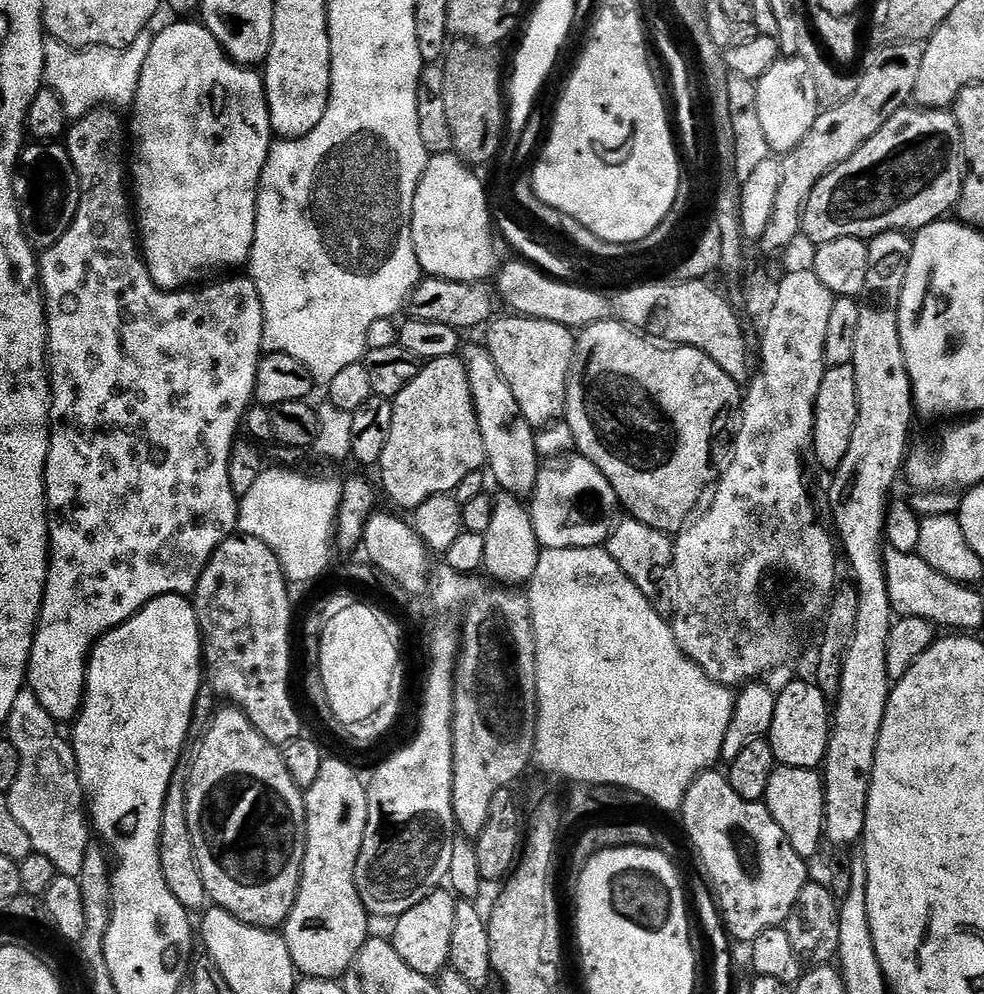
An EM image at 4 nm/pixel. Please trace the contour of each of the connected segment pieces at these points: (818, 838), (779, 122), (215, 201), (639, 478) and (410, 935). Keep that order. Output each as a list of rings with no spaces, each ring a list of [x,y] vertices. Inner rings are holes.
[[[777,766],[772,772],[770,786],[766,786],[763,803],[786,834],[790,846],[798,855],[811,858],[824,840],[824,778],[810,768],[785,768]]]
[[[799,56],[781,57],[766,74],[760,76],[755,85],[758,119],[762,122],[762,130],[766,130],[771,151],[783,154],[794,150],[810,126],[814,126],[820,113],[820,102],[806,62]]]
[[[203,23],[172,24],[164,28],[156,37],[151,37],[148,46],[146,66],[142,66],[142,78],[138,82],[138,94],[130,105],[132,111],[132,136],[130,132],[130,184],[134,189],[134,220],[138,225],[138,240],[142,245],[144,264],[150,278],[165,292],[187,289],[199,276],[216,272],[219,268],[236,268],[247,265],[248,255],[254,246],[256,233],[256,195],[260,189],[260,179],[274,143],[274,133],[270,122],[268,99],[264,89],[264,77],[251,67],[235,64],[225,54],[220,43],[210,34]],[[210,238],[226,238],[226,248],[212,250]]]
[[[609,318],[607,320],[599,320],[594,322],[590,327],[583,329],[578,336],[578,352],[581,357],[588,356],[588,361],[584,365],[573,367],[572,375],[568,378],[568,389],[566,390],[566,402],[564,403],[563,415],[566,417],[566,421],[570,426],[570,430],[574,434],[574,442],[576,443],[575,451],[581,456],[585,456],[590,462],[594,462],[594,466],[598,466],[598,470],[606,478],[606,482],[610,482],[610,486],[614,486],[614,494],[618,501],[619,507],[621,509],[625,508],[627,515],[631,519],[637,520],[638,522],[646,522],[646,526],[650,526],[654,530],[659,532],[666,532],[669,534],[675,533],[677,530],[684,527],[686,521],[697,511],[698,505],[701,503],[700,495],[704,492],[704,487],[711,485],[714,480],[714,472],[712,476],[712,443],[716,440],[716,435],[719,432],[724,432],[728,428],[728,415],[735,413],[739,409],[742,403],[742,388],[741,385],[737,384],[736,381],[730,378],[730,374],[726,374],[726,370],[722,370],[722,366],[718,366],[718,362],[714,362],[706,354],[702,354],[702,350],[697,348],[685,348],[683,346],[665,346],[660,342],[653,342],[649,337],[639,333],[635,328],[627,328],[626,325],[620,323],[619,320],[615,318]]]
[[[437,890],[422,898],[418,906],[395,917],[396,929],[390,933],[390,939],[394,950],[398,950],[398,958],[402,958],[402,962],[406,962],[410,970],[418,970],[418,974],[436,978],[449,967],[450,938],[454,938],[456,901],[457,897],[451,891]]]

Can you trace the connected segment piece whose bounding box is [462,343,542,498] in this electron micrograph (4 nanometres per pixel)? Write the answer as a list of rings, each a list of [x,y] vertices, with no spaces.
[[[483,343],[472,344],[463,349],[462,359],[468,367],[470,394],[474,402],[474,410],[478,418],[478,426],[482,434],[482,456],[486,468],[492,471],[492,476],[501,485],[503,491],[510,492],[521,498],[531,497],[538,474],[542,467],[542,457],[535,450],[537,433],[533,425],[522,414],[510,386],[506,386],[504,376],[494,366],[487,347]]]

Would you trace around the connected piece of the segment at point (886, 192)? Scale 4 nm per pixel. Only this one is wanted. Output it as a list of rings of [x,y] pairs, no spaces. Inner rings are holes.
[[[905,106],[894,113],[886,126],[874,134],[846,162],[827,172],[814,186],[800,218],[803,235],[819,246],[838,238],[858,236],[871,238],[883,232],[919,230],[930,226],[935,220],[943,220],[960,201],[966,165],[962,130],[955,115],[943,108]]]

